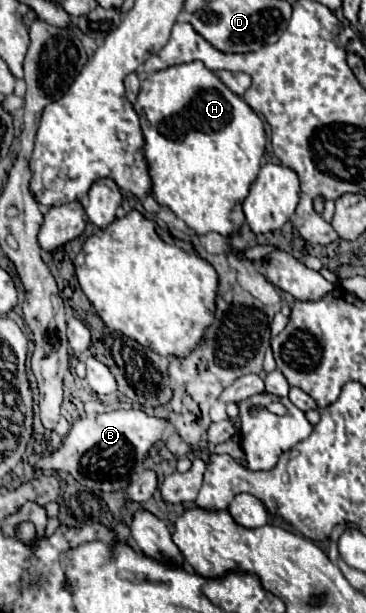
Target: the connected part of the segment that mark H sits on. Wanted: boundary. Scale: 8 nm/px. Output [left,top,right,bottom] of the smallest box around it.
[134,61,264,237]

